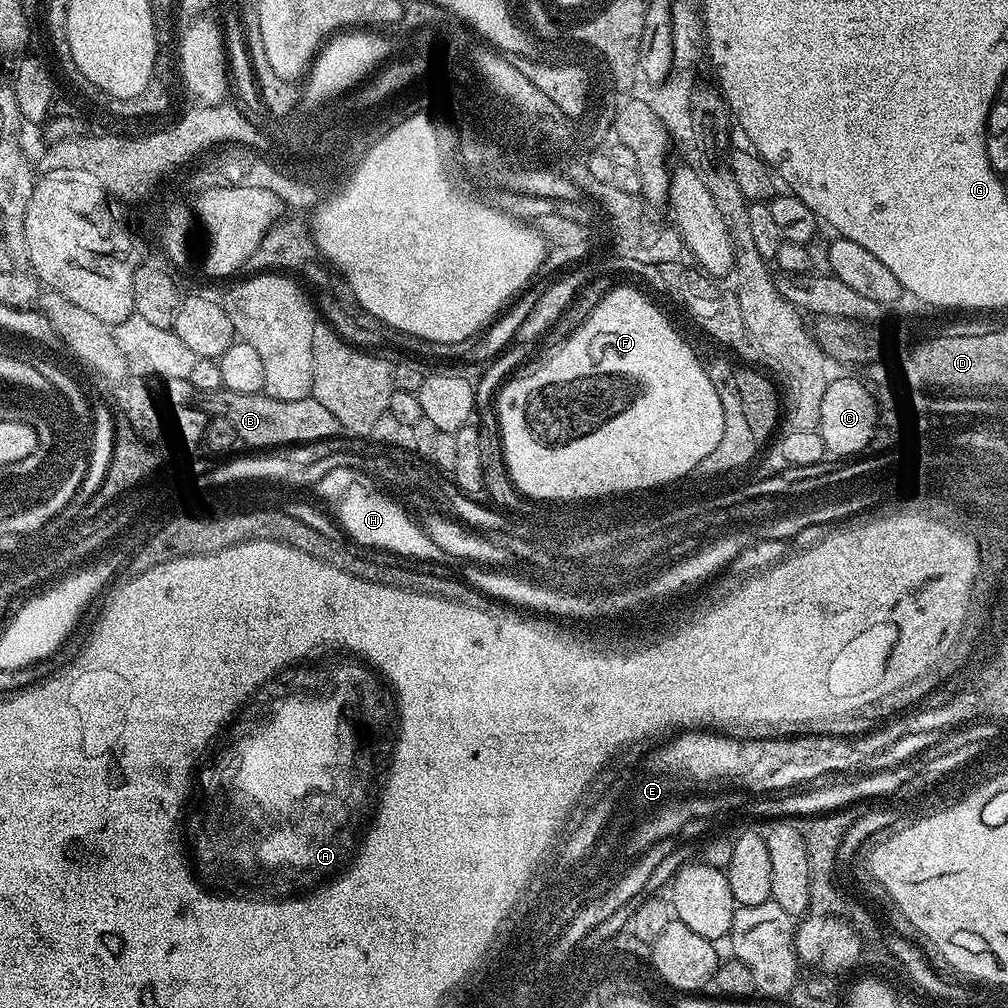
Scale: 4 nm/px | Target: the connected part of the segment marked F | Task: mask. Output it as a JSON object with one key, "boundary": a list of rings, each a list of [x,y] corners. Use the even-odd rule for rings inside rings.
{"boundary":[[[612,287],[598,302],[598,306],[594,306],[594,310],[585,318],[583,324],[553,352],[556,353],[546,357],[537,368],[530,369],[525,376],[516,374],[506,379],[495,397],[496,416],[500,425],[499,447],[503,449],[508,476],[521,497],[529,496],[532,500],[548,502],[553,497],[592,496],[592,492],[609,492],[611,488],[636,488],[636,484],[669,481],[670,478],[688,472],[693,464],[706,458],[706,454],[710,454],[710,450],[714,450],[714,446],[722,442],[722,402],[718,398],[714,382],[710,382],[707,376],[705,365],[696,357],[695,350],[680,337],[679,330],[660,313],[659,306],[651,304],[638,289]]]}

